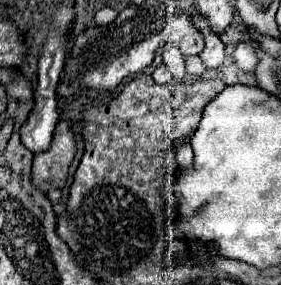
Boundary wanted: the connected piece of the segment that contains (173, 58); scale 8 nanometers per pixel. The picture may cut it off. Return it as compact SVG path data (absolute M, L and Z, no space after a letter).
M166 44L164 46L164 62L166 62L166 68L172 74L172 78L174 80L182 80L184 70L186 70L184 68L184 56L174 44Z

